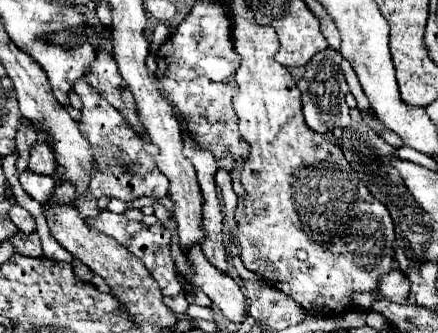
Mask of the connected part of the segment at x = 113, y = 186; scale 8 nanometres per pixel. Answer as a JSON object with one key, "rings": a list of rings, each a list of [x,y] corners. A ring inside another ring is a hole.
{"rings":[[[79,78],[73,86],[75,94],[81,98],[81,132],[89,140],[93,152],[93,174],[87,186],[87,198],[99,198],[99,186],[105,186],[107,196],[117,200],[135,200],[141,196],[167,196],[169,180],[167,176],[155,166],[155,160],[149,150],[149,142],[137,138],[131,126],[123,120],[123,116],[103,100],[85,78]],[[129,168],[129,174],[125,174]]]}

